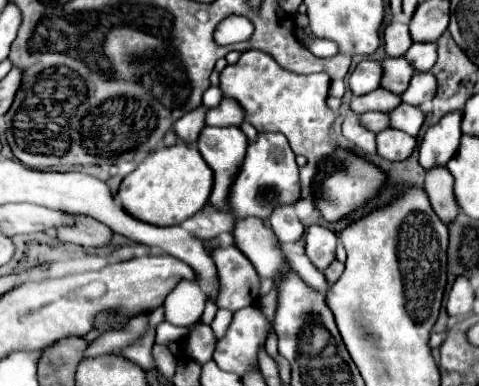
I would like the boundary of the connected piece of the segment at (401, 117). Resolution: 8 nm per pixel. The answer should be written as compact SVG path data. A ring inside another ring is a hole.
M400 103L400 107L396 107L394 111L388 113L388 117L390 117L392 129L400 129L412 137L418 135L420 125L424 123L424 113L418 107L412 107L406 103Z

